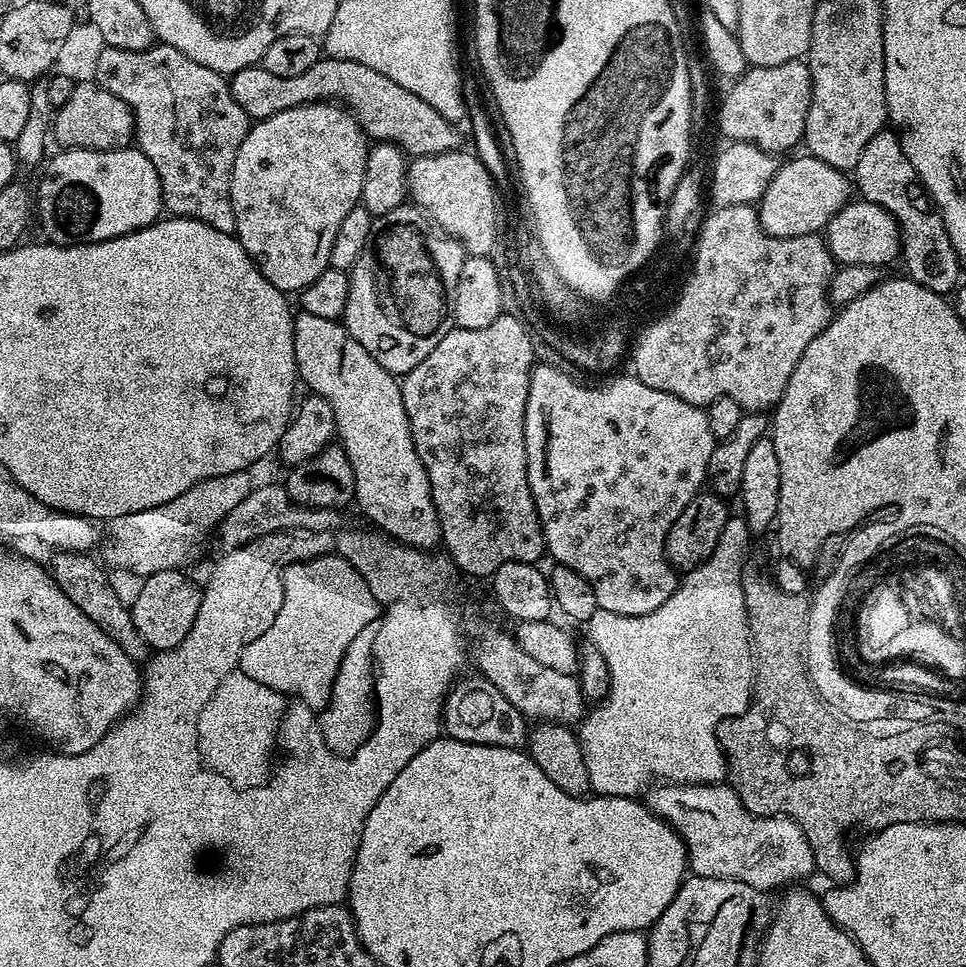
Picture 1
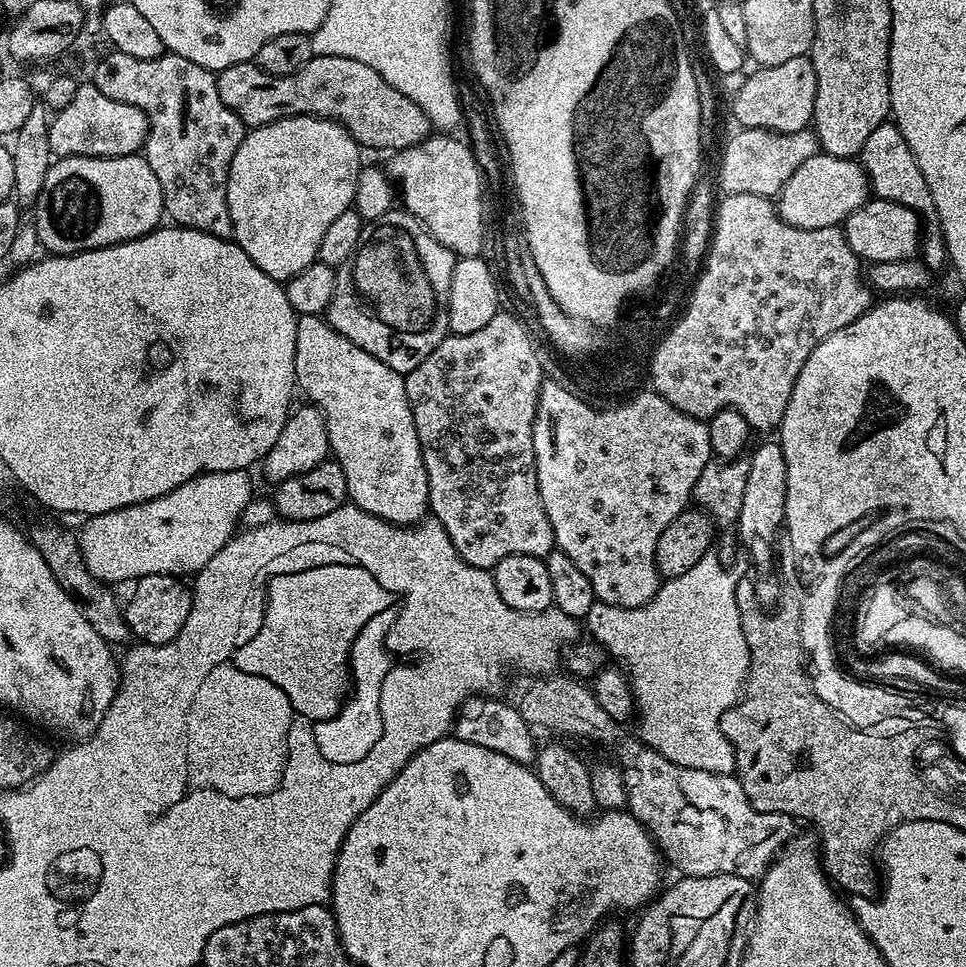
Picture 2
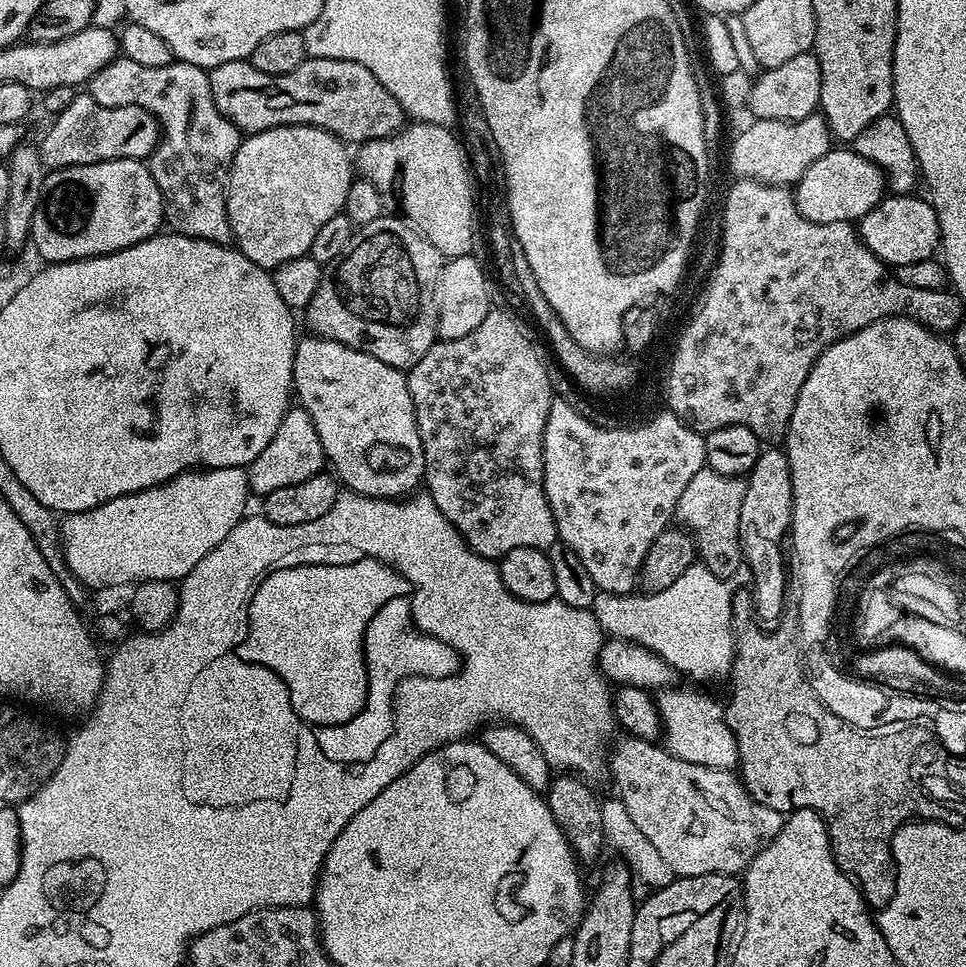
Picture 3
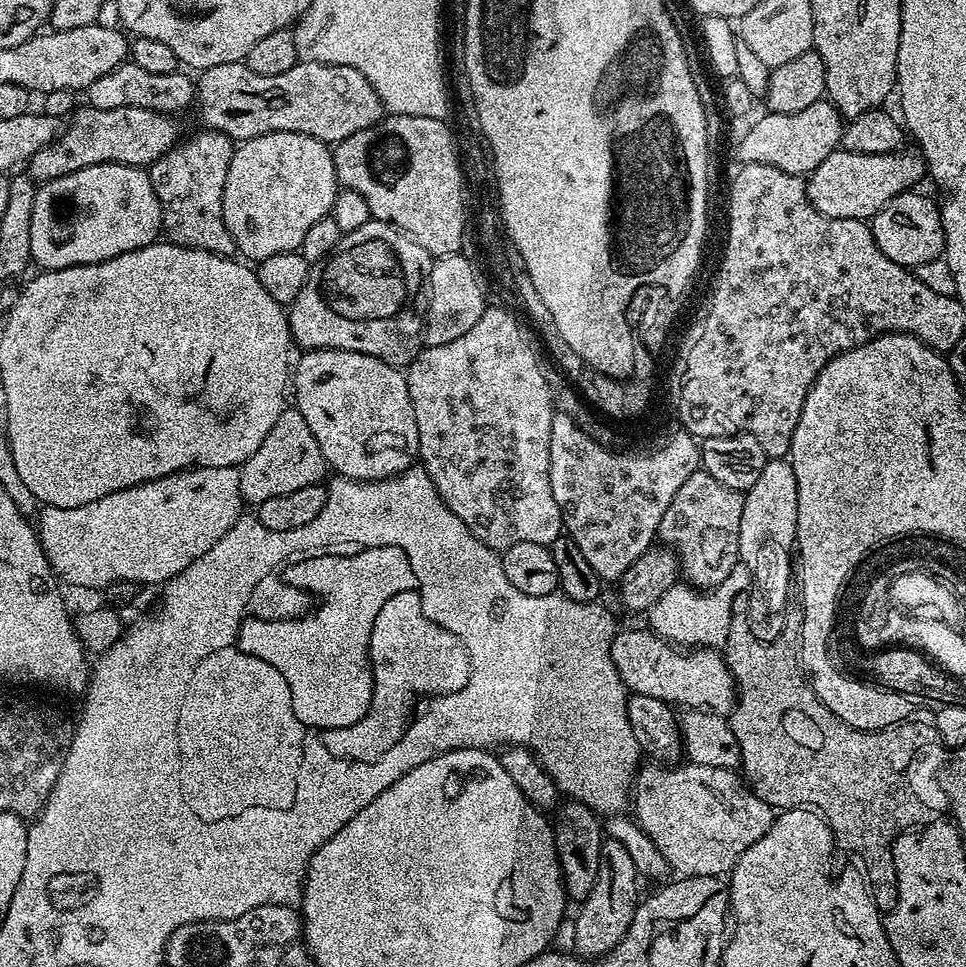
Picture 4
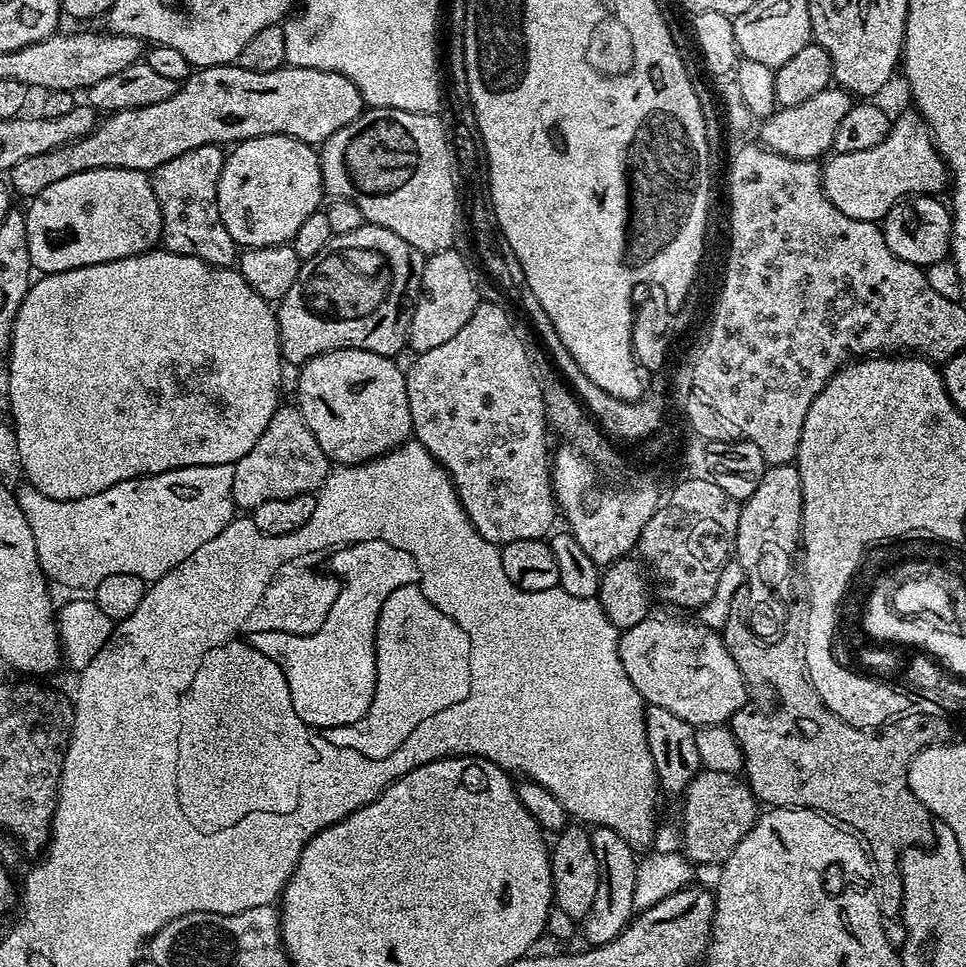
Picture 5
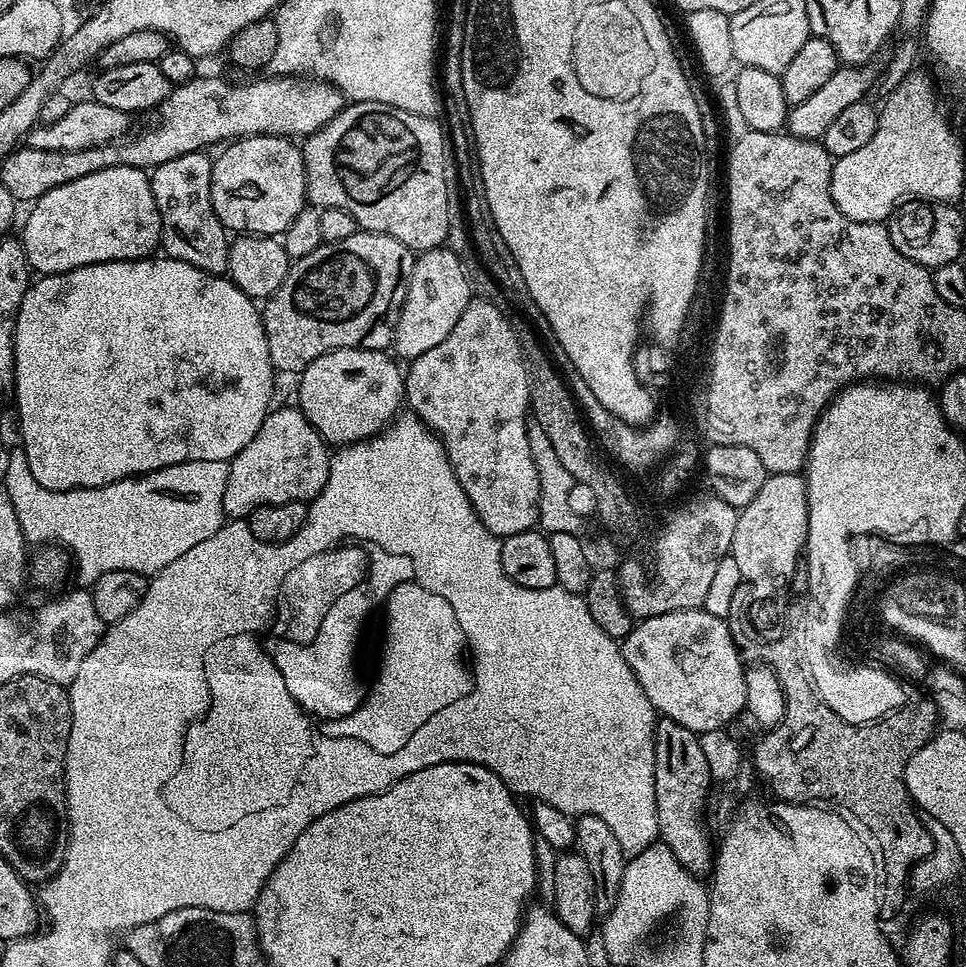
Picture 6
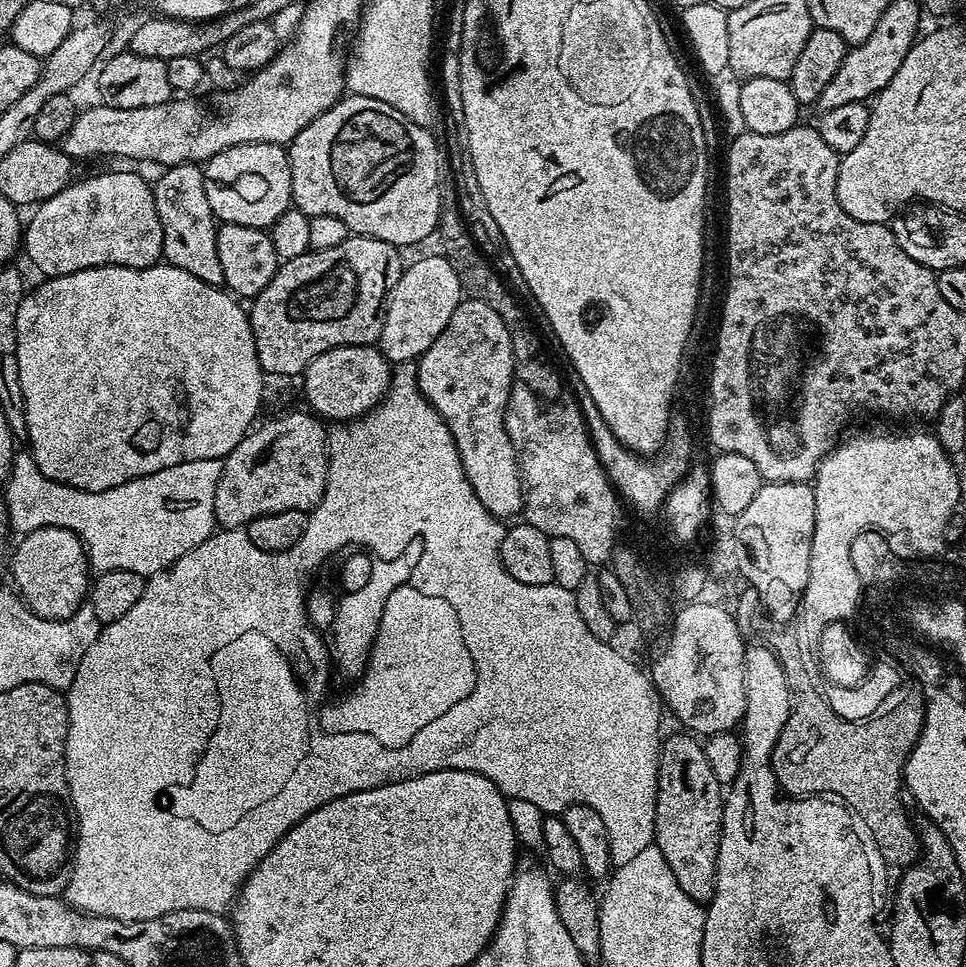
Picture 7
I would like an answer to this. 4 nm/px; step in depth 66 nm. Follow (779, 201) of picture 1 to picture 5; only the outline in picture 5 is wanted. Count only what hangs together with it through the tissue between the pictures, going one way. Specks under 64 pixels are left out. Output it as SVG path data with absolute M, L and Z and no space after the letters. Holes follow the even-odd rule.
M915 110L892 120L892 128L870 150L837 152L822 168L824 193L842 214L859 220L883 221L884 216L906 196L940 194L950 180L948 165L936 151L928 125Z

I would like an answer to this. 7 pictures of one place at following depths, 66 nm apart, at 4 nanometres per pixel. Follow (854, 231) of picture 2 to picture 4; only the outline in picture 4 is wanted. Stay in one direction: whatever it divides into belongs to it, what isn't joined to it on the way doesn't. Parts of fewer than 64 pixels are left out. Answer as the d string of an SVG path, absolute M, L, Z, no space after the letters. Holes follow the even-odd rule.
M920 190L900 192L878 214L873 216L870 227L874 234L874 242L878 242L878 250L890 258L890 262L898 262L903 268L915 270L922 262L939 260L944 254L944 223L940 217L940 206L935 199L923 196Z

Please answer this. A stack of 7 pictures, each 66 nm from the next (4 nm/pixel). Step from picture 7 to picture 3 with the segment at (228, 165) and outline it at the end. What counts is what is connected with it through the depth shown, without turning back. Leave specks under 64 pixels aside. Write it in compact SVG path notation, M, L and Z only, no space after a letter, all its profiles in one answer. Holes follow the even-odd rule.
M301 124L278 126L245 135L232 159L226 185L228 221L238 251L258 267L269 270L307 256L315 235L318 230L322 230L322 225L344 211L346 194L354 179L354 160L350 152L348 156L347 150L349 151L345 141L334 134Z

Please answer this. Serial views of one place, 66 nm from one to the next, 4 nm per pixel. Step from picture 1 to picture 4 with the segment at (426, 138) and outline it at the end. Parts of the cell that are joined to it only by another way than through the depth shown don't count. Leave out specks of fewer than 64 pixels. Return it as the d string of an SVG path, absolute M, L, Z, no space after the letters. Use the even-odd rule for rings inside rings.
M241 62L210 66L199 76L194 100L200 103L201 125L226 134L233 142L271 132L293 132L335 146L358 130L374 127L386 115L374 86L354 66L298 62L286 74L267 76L254 74L247 63Z

